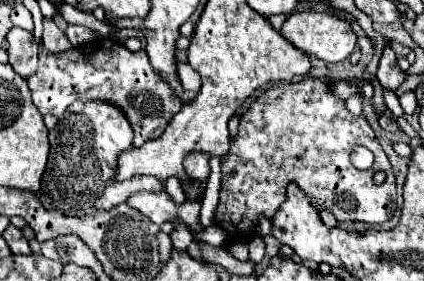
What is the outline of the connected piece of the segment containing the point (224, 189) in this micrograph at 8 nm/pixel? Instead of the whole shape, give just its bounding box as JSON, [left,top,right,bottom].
[215,78,395,246]

